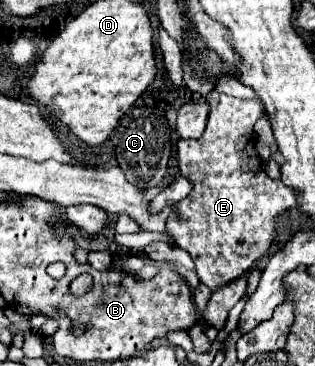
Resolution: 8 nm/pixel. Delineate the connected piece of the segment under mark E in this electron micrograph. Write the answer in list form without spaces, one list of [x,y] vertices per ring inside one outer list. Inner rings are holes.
[[[210,93],[210,117],[202,137],[180,139],[180,175],[192,183],[190,195],[168,215],[168,235],[190,253],[198,279],[212,291],[240,277],[274,241],[274,219],[292,211],[298,201],[292,189],[270,179],[254,147],[254,123],[264,115],[258,99],[236,99]]]

